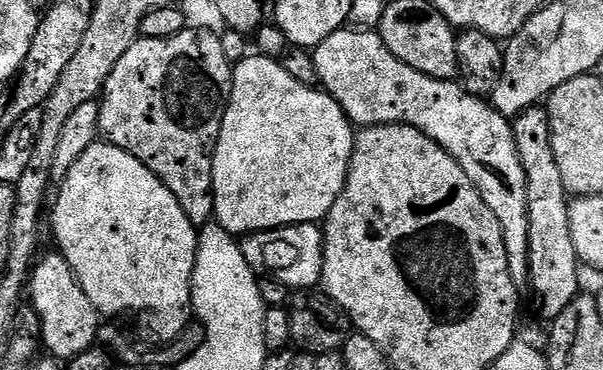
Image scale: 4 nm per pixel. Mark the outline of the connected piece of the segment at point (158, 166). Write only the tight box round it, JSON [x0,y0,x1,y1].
[99,26,234,226]

